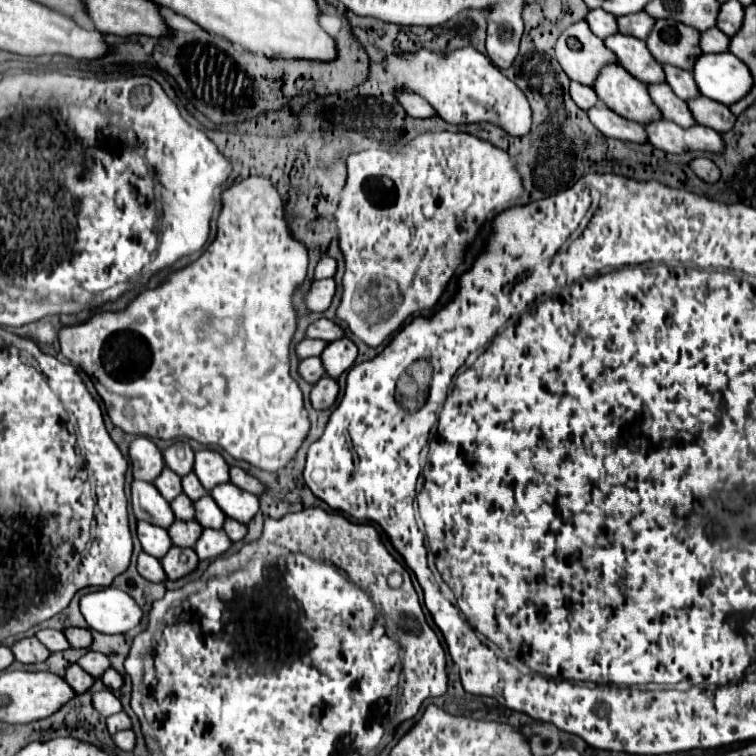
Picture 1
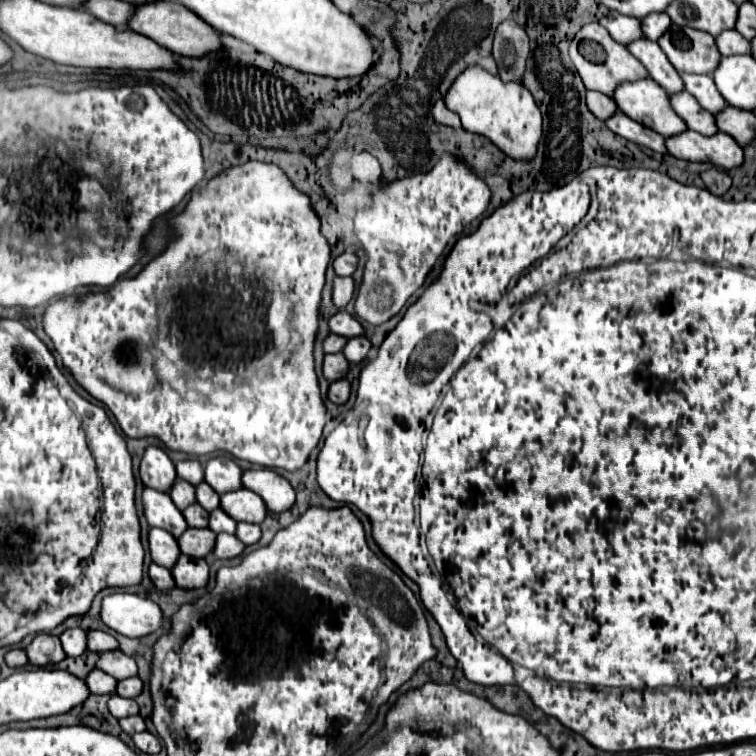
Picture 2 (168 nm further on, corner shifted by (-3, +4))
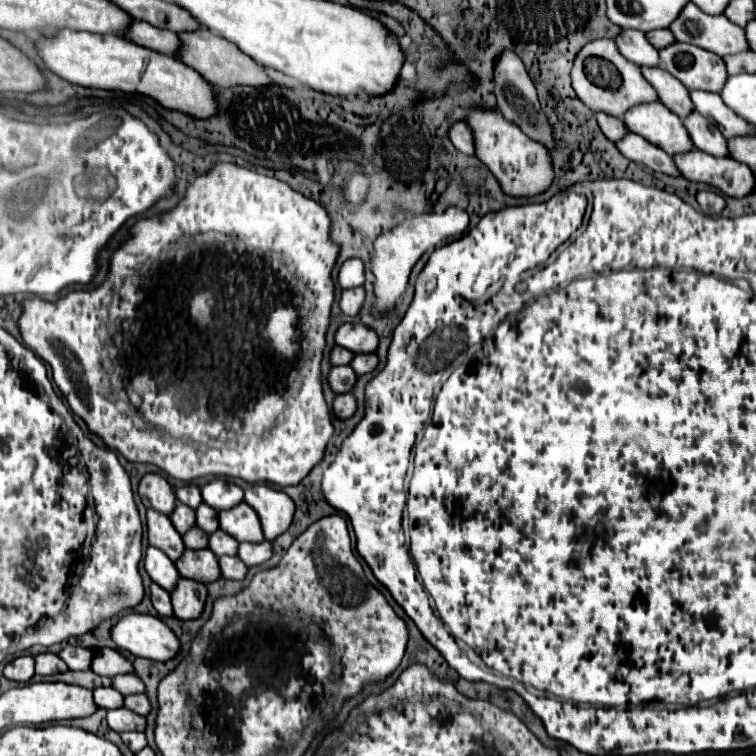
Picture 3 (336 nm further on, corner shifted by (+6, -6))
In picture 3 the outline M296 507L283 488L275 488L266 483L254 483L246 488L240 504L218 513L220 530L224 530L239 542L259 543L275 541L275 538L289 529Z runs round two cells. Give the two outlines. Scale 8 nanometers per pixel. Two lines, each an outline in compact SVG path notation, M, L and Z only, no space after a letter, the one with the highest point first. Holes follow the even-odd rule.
M254 483L244 491L243 501L257 512L265 540L275 541L289 529L296 507L283 488Z
M241 501L234 508L218 513L220 530L239 542L264 542L264 534L257 512Z

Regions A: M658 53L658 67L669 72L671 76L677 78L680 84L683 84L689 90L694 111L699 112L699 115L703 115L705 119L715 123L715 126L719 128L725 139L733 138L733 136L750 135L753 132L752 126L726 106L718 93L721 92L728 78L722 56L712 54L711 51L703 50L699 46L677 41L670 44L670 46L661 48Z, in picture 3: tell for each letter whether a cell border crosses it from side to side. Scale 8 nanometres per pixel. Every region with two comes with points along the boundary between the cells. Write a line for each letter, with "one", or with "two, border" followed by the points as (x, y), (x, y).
A: two, border (689, 91), (691, 89), (698, 89), (717, 93)

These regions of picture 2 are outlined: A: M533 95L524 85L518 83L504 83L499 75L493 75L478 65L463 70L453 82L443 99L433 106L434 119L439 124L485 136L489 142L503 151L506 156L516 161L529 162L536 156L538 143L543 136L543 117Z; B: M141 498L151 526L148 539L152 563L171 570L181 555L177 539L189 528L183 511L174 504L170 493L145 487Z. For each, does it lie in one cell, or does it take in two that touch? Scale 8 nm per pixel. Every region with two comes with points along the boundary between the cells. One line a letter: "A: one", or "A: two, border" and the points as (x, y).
A: two, border (443, 99), (445, 105), (459, 118), (462, 127)
B: two, border (151, 527), (161, 527), (177, 538)

